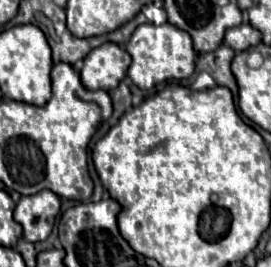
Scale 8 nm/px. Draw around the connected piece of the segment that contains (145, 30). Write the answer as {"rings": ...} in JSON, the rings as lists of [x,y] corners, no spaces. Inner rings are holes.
{"rings":[[[170,23],[140,25],[132,33],[130,41],[126,43],[126,51],[132,55],[132,65],[128,69],[128,77],[140,89],[150,89],[156,83],[170,81],[170,79],[186,79],[194,73],[196,51],[192,47],[192,37],[188,37],[188,33],[184,33],[182,29],[176,29]]]}

